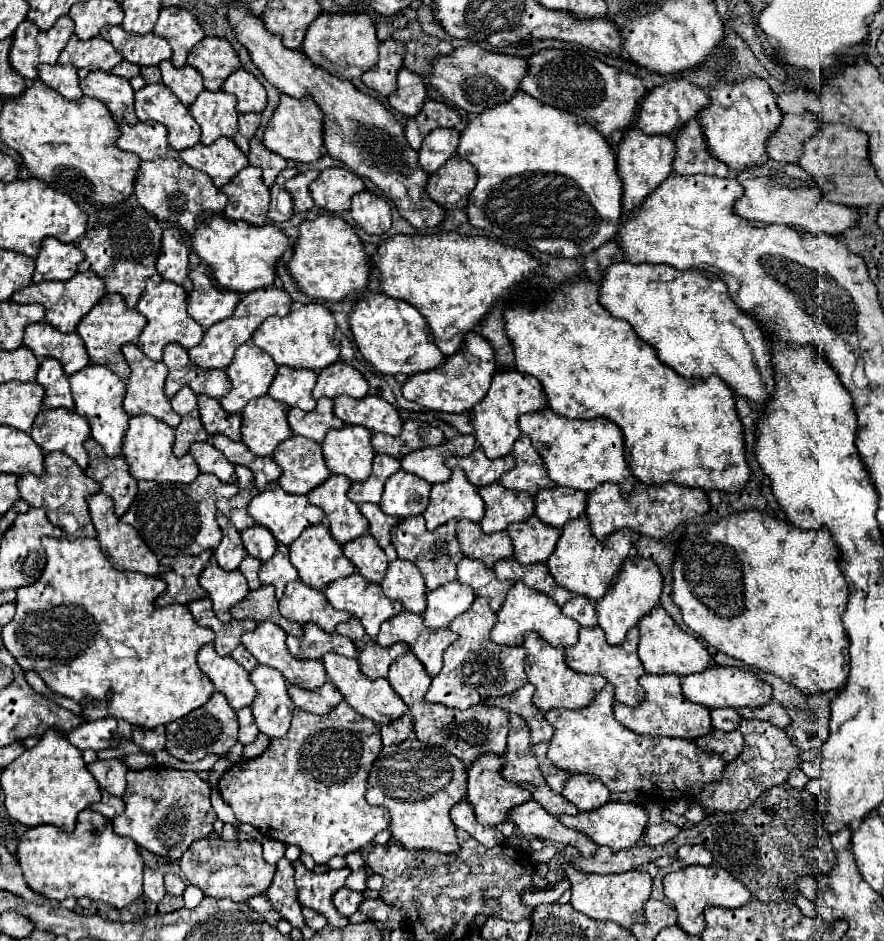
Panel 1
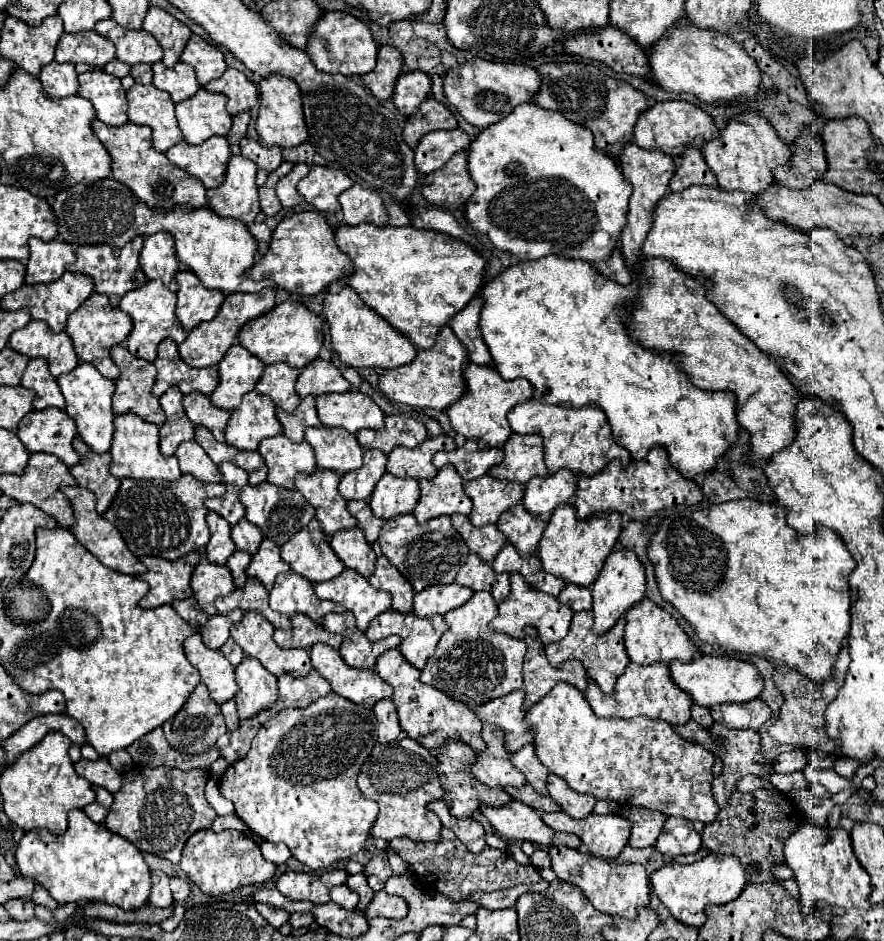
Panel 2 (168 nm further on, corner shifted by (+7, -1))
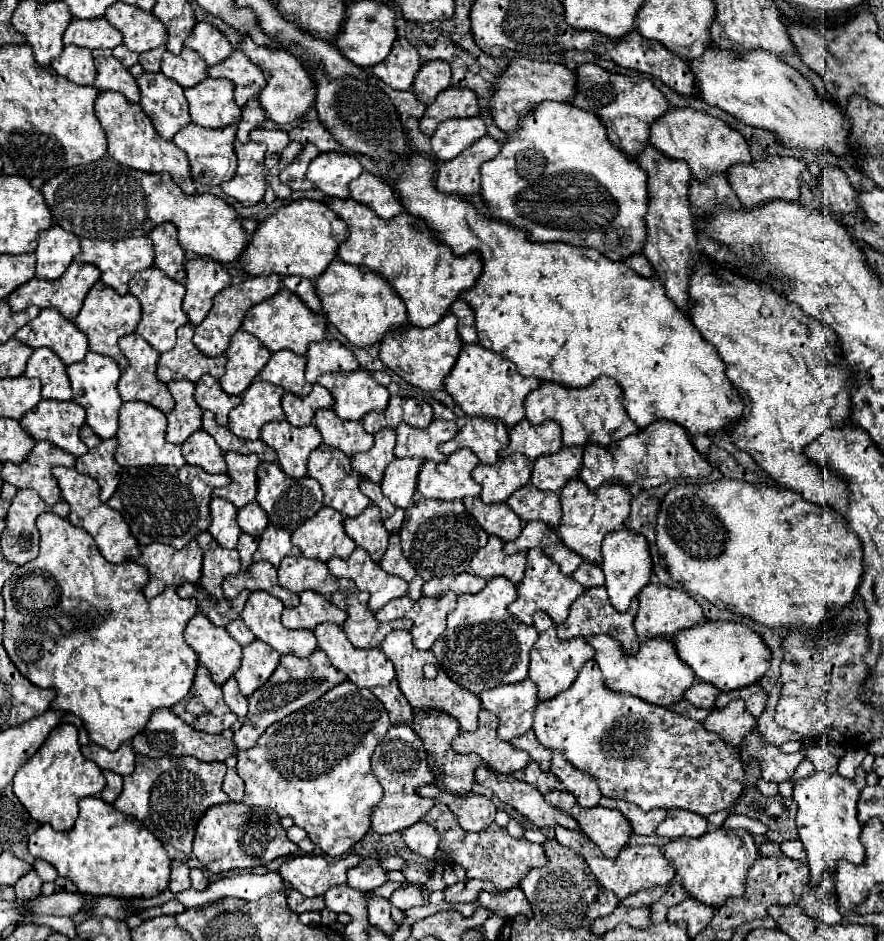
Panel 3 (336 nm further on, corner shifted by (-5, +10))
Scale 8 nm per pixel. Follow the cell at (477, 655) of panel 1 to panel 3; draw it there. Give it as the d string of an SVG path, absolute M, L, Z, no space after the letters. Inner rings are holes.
M503 576L489 580L479 594L459 596L457 608L447 616L445 632L431 648L443 672L473 694L491 690L499 684L515 684L527 678L529 652L537 642L537 630L517 622L507 612L507 606L515 598L517 586Z

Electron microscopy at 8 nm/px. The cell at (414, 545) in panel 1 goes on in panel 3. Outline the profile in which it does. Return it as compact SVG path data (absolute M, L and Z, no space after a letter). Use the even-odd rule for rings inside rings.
M419 494L415 496L415 504L405 510L405 522L399 536L405 558L425 582L435 576L463 574L469 568L473 554L487 544L487 532L467 514L461 500L427 500Z

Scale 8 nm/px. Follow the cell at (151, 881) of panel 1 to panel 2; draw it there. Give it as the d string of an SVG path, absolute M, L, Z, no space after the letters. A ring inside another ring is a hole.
M153 871L153 887L151 887L151 897L149 903L157 907L169 907L173 903L173 895L169 889L169 877L163 871Z

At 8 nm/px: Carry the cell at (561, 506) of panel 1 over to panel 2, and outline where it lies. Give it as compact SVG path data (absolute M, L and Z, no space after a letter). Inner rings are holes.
M557 471L547 477L535 477L525 485L523 505L533 515L549 519L551 511L569 503L577 489L577 477L571 471Z

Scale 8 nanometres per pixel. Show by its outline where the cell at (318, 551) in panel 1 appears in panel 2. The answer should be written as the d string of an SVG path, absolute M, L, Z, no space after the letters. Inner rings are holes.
M311 519L307 527L281 545L281 559L291 565L293 573L311 583L333 579L345 569L341 559L331 551L317 519Z

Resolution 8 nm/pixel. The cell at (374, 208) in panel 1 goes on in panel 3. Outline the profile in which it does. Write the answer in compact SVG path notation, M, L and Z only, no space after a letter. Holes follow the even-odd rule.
M363 172L349 184L351 198L359 204L371 208L381 218L393 218L403 212L399 198L395 196L393 188L379 176L371 172Z

